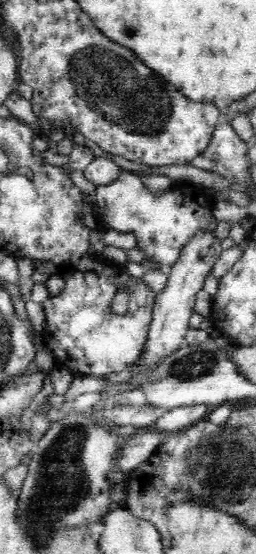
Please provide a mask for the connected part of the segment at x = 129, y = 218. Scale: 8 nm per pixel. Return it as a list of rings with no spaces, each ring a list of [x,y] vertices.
[[[124,170],[118,182],[114,182],[110,186],[98,186],[98,190],[96,190],[94,198],[96,198],[98,218],[102,220],[100,228],[114,228],[116,232],[122,232],[122,234],[134,234],[136,240],[138,240],[138,250],[142,250],[152,262],[166,264],[166,266],[172,268],[174,262],[178,260],[178,254],[180,254],[182,246],[186,242],[190,242],[190,238],[194,238],[194,232],[200,226],[208,226],[208,228],[218,226],[218,220],[214,216],[214,200],[208,198],[208,194],[204,190],[206,188],[200,188],[200,186],[194,186],[194,184],[176,184],[168,192],[152,194],[150,186],[144,184],[142,174]]]

